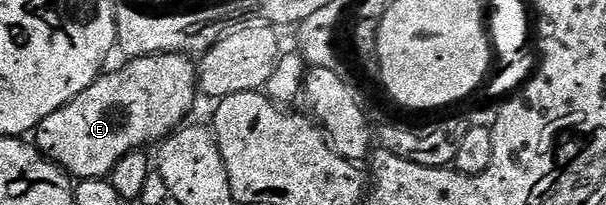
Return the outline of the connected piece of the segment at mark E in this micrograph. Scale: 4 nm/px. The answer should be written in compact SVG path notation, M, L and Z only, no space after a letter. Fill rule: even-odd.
M167 52L160 56L139 56L125 62L122 68L108 72L98 76L83 94L55 110L55 114L47 117L35 130L35 144L41 155L48 156L77 180L108 177L127 154L149 146L145 144L156 145L177 132L183 124L181 119L194 111L194 101L199 95L197 64L189 61L185 54Z

